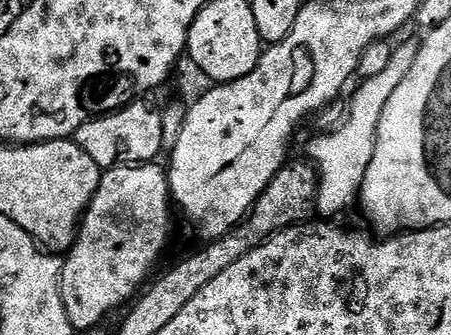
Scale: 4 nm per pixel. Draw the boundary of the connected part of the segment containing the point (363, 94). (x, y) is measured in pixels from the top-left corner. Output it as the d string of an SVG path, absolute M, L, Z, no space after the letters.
M414 41L397 45L390 56L390 65L378 76L370 76L359 83L349 106L348 114L343 115L338 127L330 131L317 133L317 137L309 144L307 161L316 168L320 177L320 193L318 195L318 210L321 215L340 214L353 205L357 205L360 189L366 176L366 168L374 156L378 124L382 120L382 112L394 96L394 88L406 80L406 72L414 68L414 60L420 51L419 45Z

